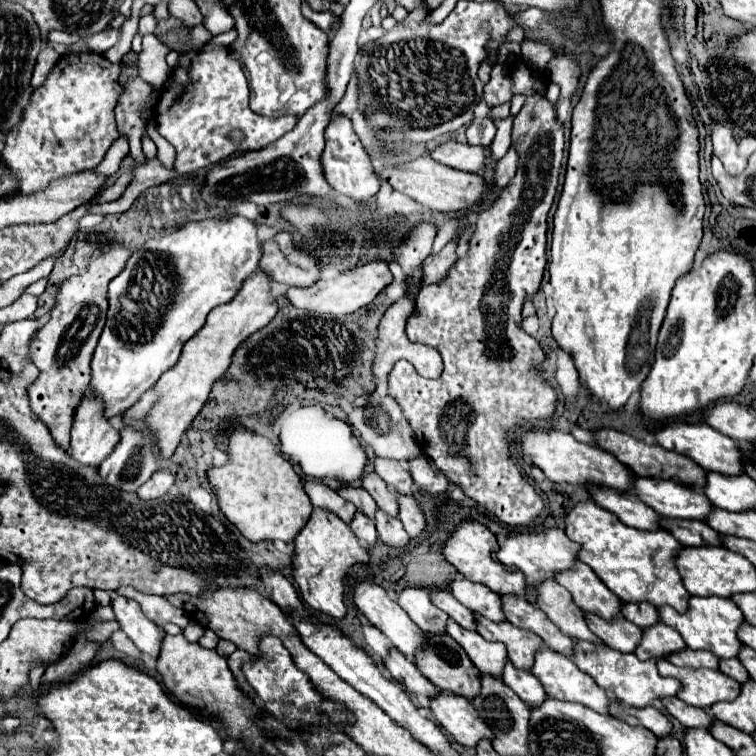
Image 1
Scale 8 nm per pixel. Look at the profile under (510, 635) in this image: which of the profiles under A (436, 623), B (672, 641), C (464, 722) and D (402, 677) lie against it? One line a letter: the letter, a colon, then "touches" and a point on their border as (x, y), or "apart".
A: apart
B: apart
C: apart
D: apart

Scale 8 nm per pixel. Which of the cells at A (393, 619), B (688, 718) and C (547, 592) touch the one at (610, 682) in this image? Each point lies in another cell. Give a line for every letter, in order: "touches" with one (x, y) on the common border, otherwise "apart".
A: apart
B: touches (668, 697)
C: touches (590, 642)

